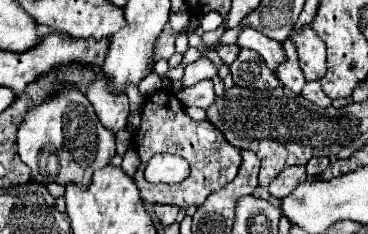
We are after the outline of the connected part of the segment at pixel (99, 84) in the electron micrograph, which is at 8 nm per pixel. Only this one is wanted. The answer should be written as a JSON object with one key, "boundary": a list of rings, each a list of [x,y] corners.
{"boundary":[[[99,72],[99,80],[87,88],[87,98],[95,108],[95,114],[99,122],[109,128],[111,132],[125,130],[127,118],[129,118],[129,102],[127,96],[115,96],[113,92],[107,92],[107,78]]]}

